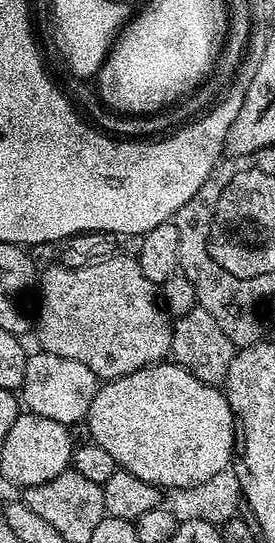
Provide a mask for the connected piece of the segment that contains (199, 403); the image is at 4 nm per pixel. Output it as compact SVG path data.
M176 362L151 364L117 380L102 383L91 402L87 423L93 435L92 443L108 450L120 471L135 474L135 478L143 478L143 482L162 490L197 487L228 469L234 459L235 441L239 436L224 391L199 382L195 374Z

